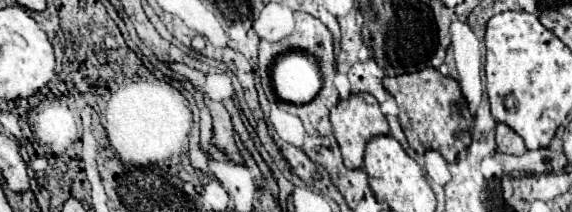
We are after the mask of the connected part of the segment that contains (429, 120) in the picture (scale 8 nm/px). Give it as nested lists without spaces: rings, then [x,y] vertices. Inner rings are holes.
[[[420,69],[416,73],[384,77],[384,87],[396,99],[400,109],[400,125],[410,147],[418,155],[422,155],[428,149],[434,149],[440,151],[448,163],[454,163],[458,153],[470,145],[470,128],[474,117],[461,115],[463,109],[458,109],[458,101],[462,101],[463,97],[456,79],[444,77],[438,69]]]

